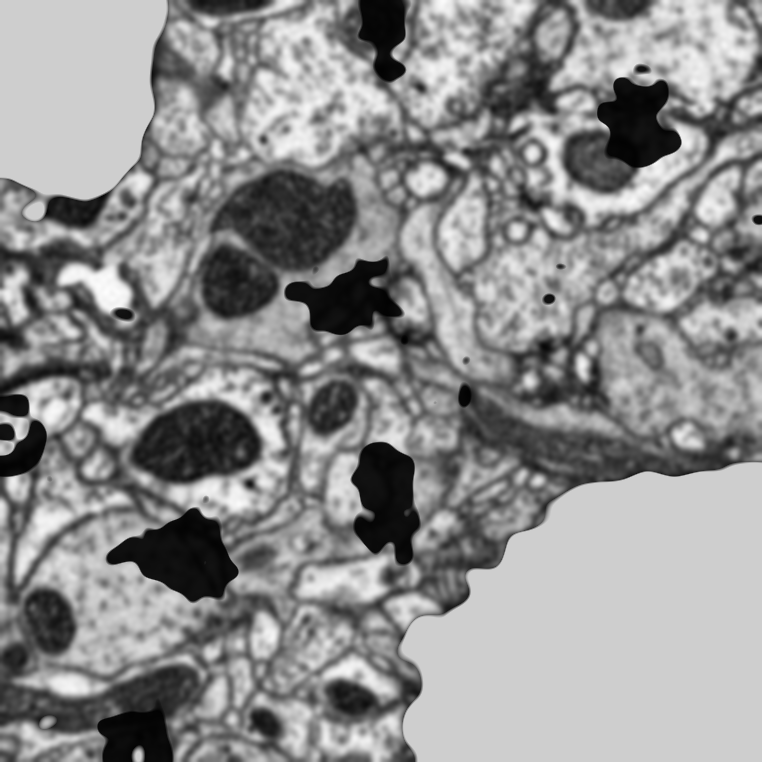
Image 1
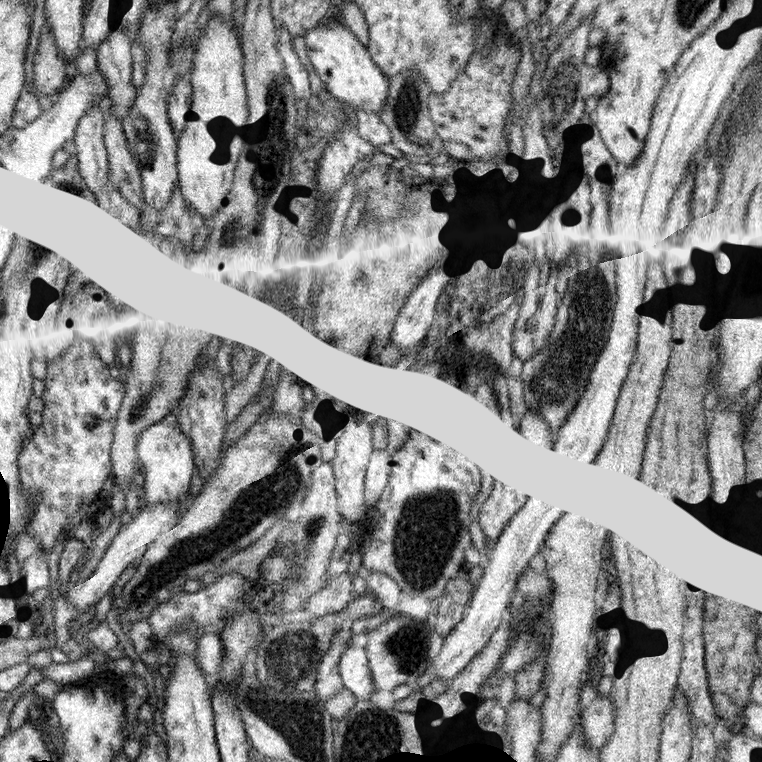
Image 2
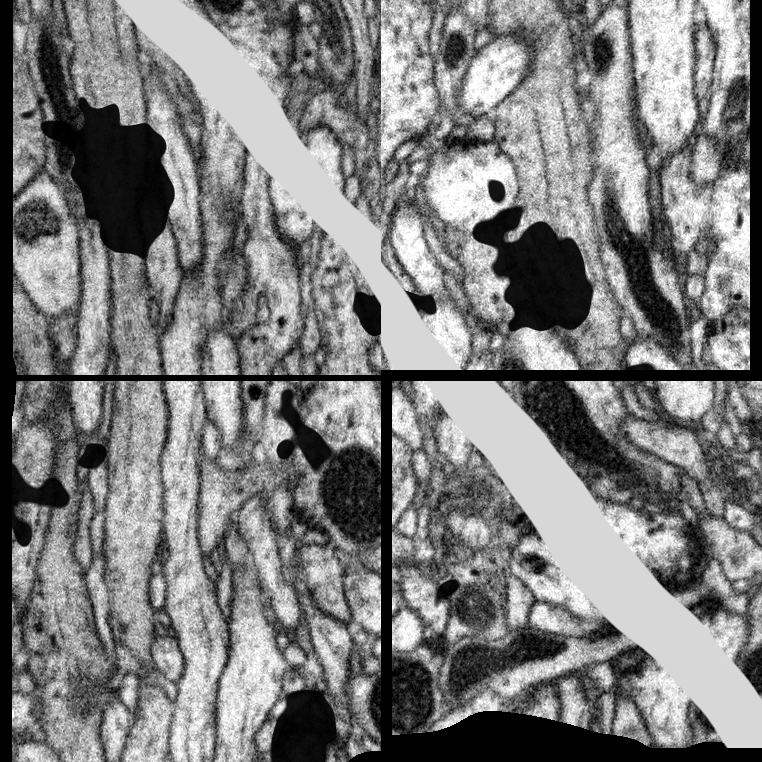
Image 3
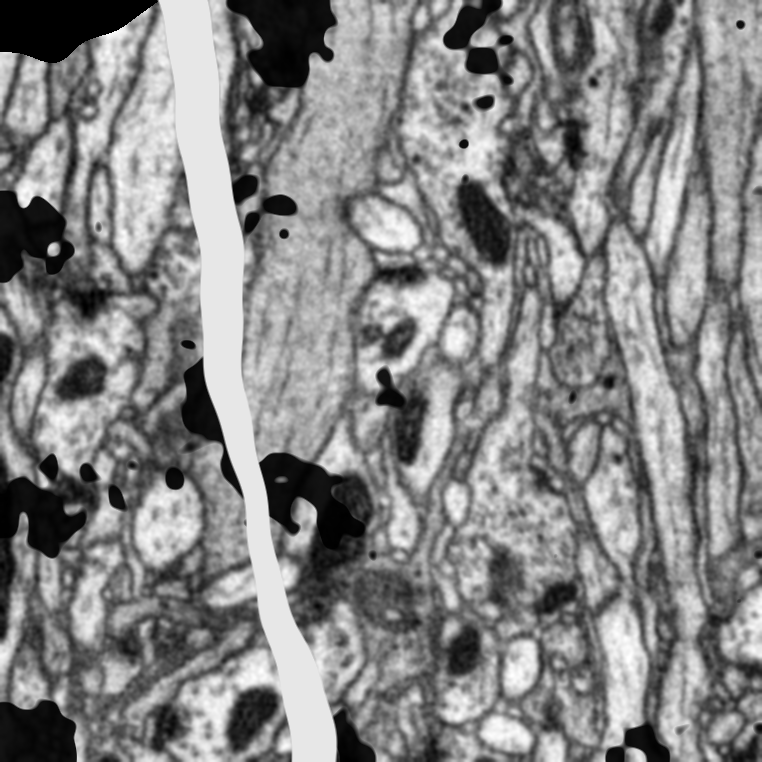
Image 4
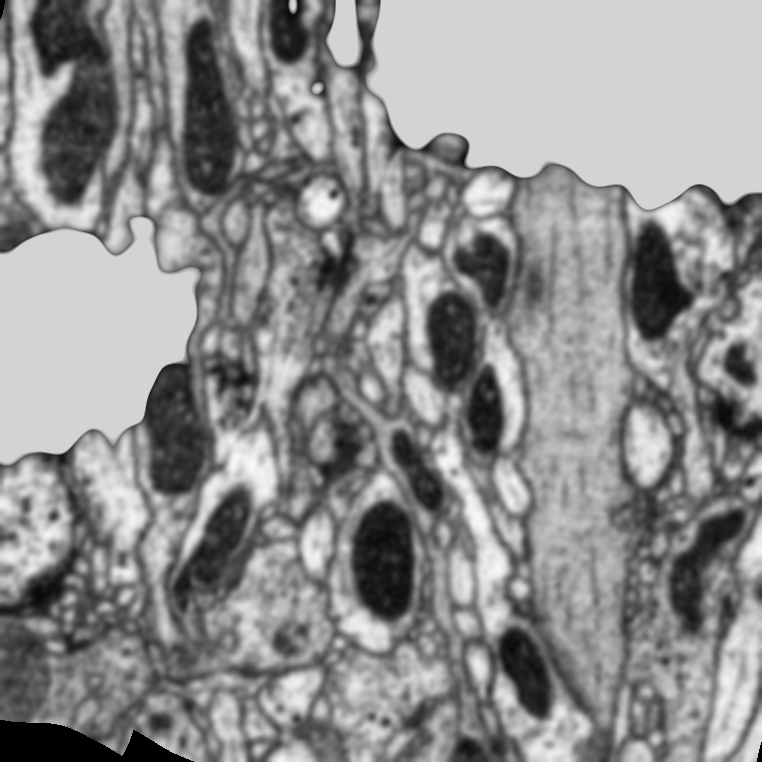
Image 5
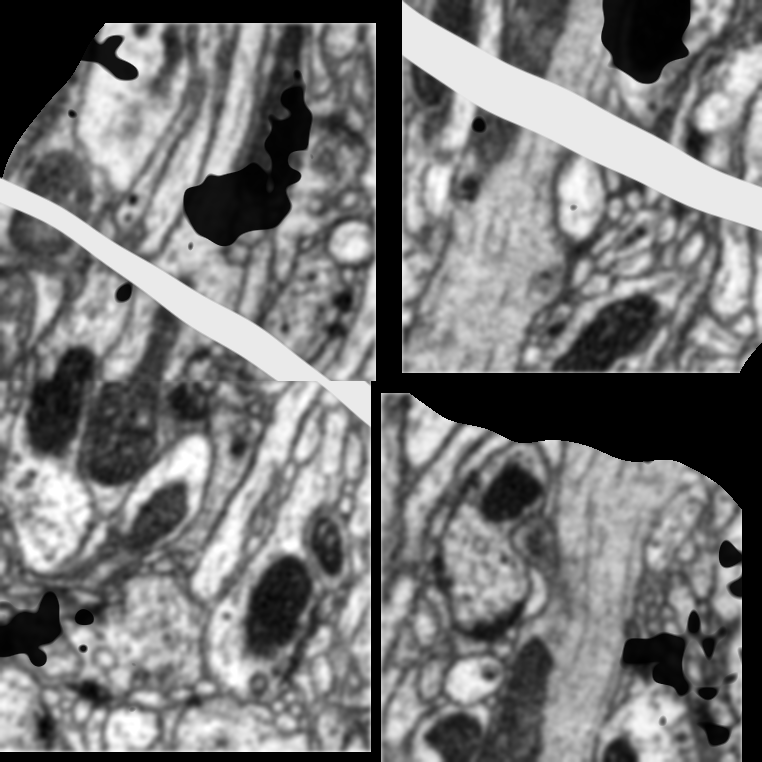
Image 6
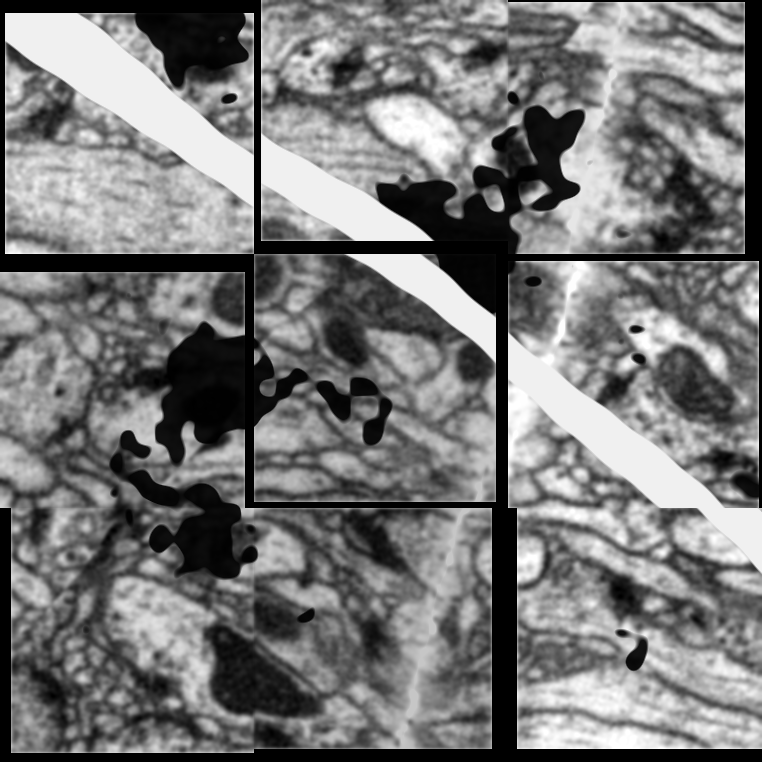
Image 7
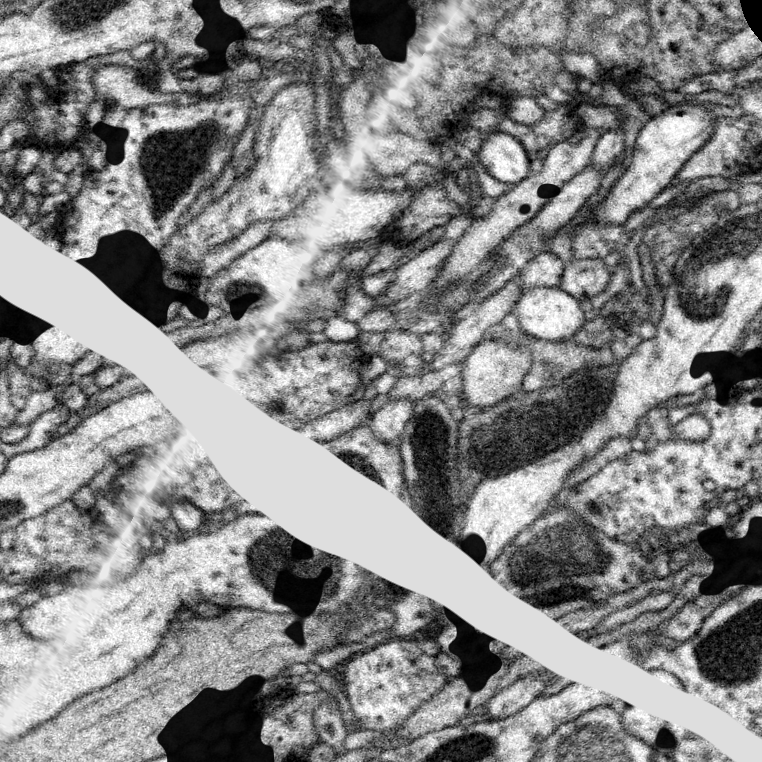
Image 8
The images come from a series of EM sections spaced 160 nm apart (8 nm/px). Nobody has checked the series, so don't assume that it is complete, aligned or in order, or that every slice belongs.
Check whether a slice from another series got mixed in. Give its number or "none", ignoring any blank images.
1

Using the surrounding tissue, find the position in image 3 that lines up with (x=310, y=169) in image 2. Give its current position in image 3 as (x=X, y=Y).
(x=561, y=156)

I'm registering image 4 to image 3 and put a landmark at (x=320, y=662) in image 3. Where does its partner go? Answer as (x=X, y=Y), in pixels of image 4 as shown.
(x=567, y=746)

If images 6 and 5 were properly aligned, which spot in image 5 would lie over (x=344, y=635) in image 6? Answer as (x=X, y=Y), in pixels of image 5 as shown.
(x=459, y=542)

